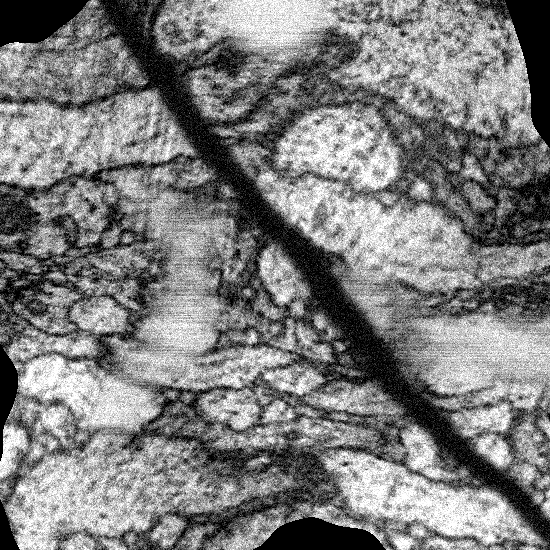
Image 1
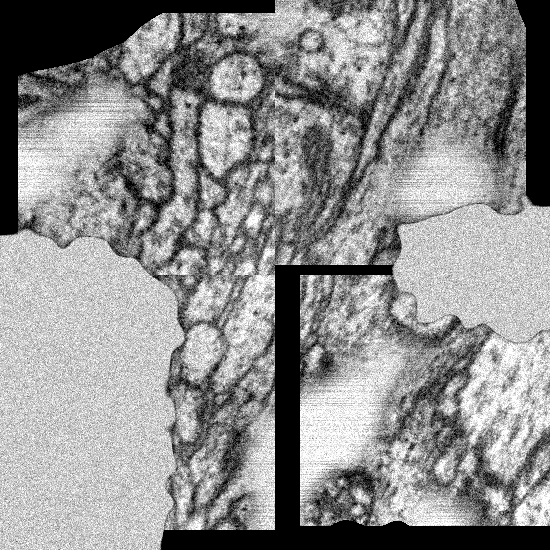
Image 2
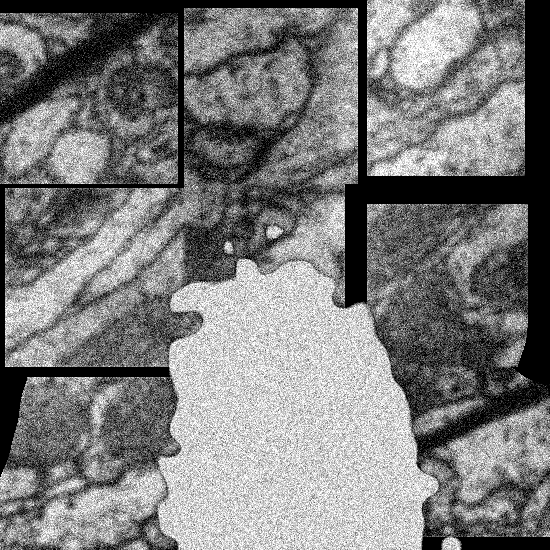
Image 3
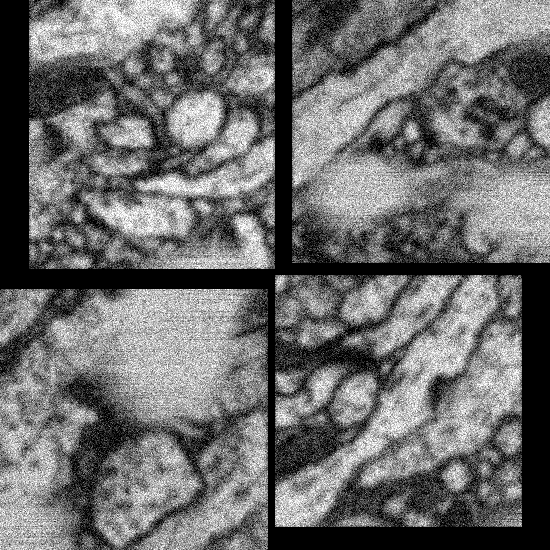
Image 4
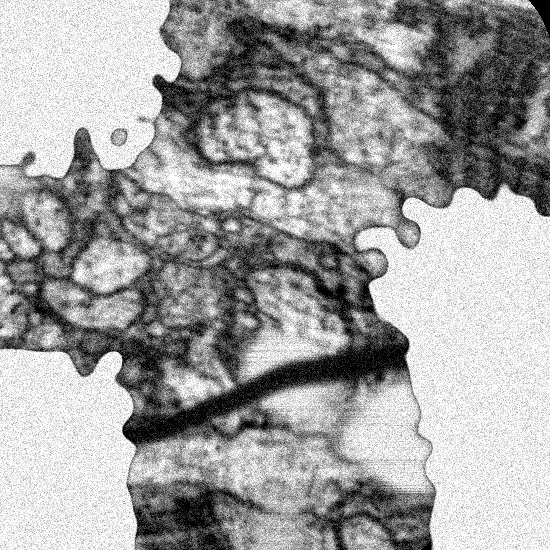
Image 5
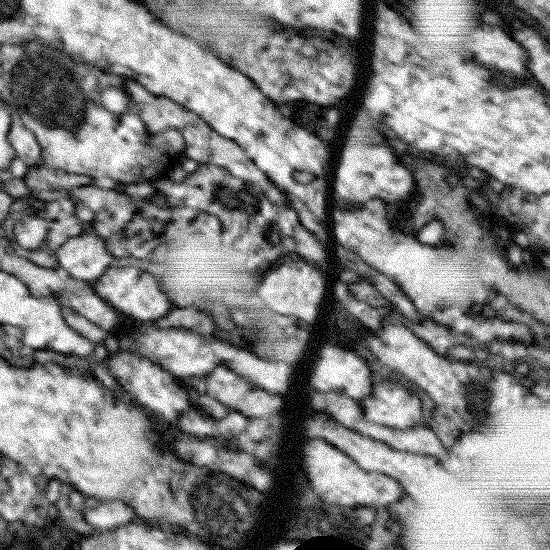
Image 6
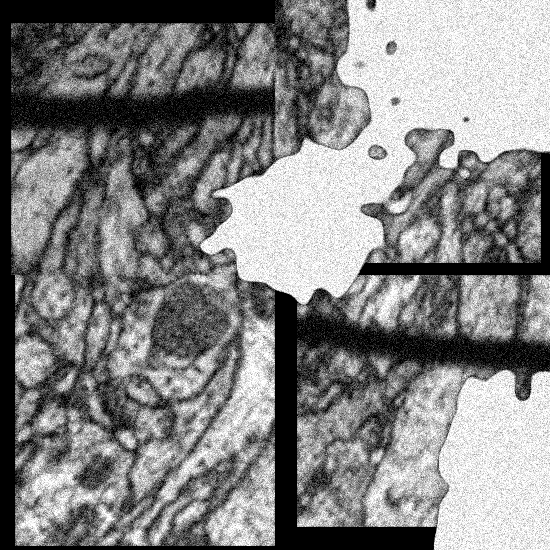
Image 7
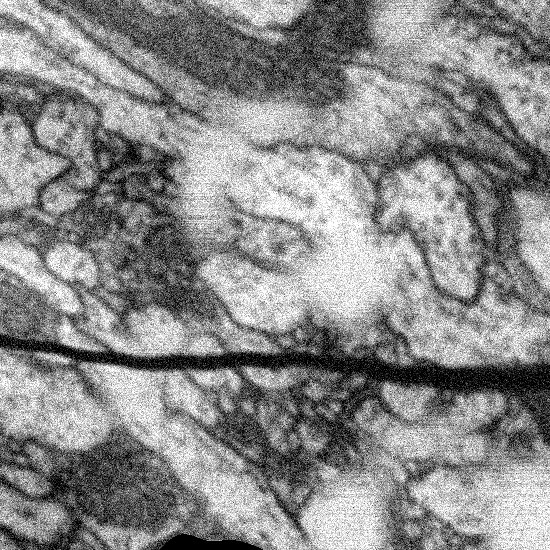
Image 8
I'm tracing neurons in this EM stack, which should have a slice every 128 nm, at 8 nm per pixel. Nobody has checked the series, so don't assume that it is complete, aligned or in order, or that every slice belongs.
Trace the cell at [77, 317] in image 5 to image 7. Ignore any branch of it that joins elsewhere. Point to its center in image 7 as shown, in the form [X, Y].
[203, 71]

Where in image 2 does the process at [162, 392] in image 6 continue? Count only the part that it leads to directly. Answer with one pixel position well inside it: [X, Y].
[144, 170]

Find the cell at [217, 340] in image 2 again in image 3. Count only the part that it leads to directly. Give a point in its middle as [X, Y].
[76, 162]

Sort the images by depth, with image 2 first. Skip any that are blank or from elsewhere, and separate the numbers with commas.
2, 7, 6, 1, 4, 5, 8, 3

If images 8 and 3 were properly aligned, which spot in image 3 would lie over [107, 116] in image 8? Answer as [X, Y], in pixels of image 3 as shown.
[136, 196]

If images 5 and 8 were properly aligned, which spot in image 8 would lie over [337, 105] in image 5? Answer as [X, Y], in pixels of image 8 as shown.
[382, 116]

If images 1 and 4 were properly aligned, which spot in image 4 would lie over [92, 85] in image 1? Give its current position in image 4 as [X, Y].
[393, 7]

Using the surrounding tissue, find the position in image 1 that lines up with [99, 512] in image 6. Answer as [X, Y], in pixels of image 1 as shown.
[180, 529]

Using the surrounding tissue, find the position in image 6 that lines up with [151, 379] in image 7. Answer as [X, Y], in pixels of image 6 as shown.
[121, 141]

